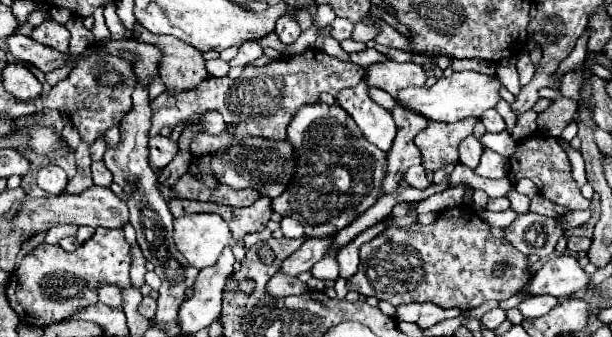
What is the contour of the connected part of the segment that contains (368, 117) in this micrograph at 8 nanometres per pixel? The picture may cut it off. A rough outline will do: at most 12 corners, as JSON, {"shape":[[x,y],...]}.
{"shape":[[365,79],[335,99],[381,151],[397,135],[387,109],[369,99]]}

